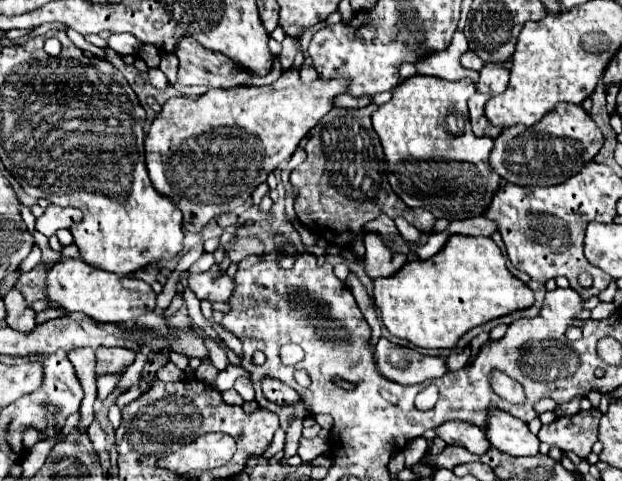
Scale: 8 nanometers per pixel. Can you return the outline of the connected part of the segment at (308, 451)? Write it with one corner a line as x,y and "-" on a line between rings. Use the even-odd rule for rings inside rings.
314,437
314,439
300,439
300,447
298,447
298,455
302,457
302,461
312,461
316,457
320,457
322,453
326,453
330,449
328,445
328,439
320,439
320,437

